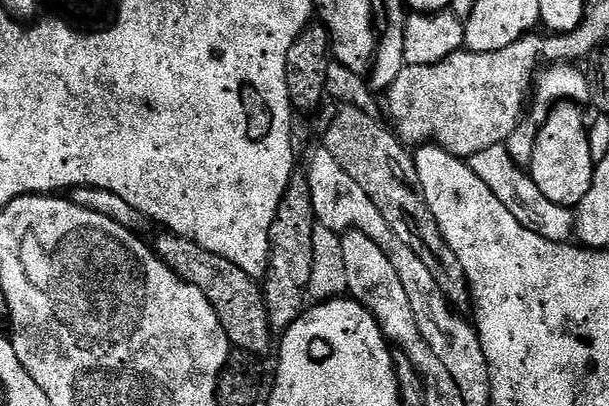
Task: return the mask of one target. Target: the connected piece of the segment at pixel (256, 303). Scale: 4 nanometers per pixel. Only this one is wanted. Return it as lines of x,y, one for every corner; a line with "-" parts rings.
162,232
158,242
153,243
154,250
186,282
190,282
216,308
220,322
224,324
224,332
228,336
231,347
244,350
248,354
263,356
276,342
275,331
270,329
270,317
266,307
266,296
263,287
255,279
249,278
244,268
236,268
232,260
224,260
224,256
216,256
216,252
208,252
208,248
200,248
192,240
182,238
179,234

